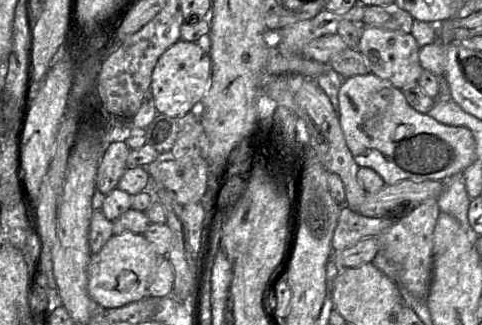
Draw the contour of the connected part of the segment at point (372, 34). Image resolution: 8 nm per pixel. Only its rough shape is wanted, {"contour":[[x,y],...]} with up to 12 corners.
{"contour":[[362,27],[357,50],[370,73],[402,90],[418,83],[410,33]]}

